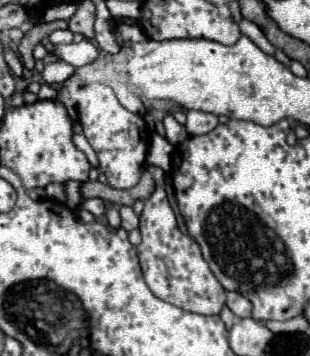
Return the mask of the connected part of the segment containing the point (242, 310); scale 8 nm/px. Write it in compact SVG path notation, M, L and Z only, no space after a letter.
M227 293L227 307L237 317L249 317L251 315L251 303L243 295L239 295L239 293Z

